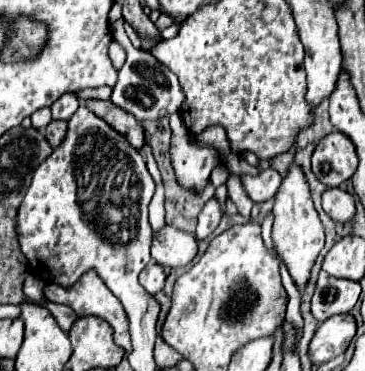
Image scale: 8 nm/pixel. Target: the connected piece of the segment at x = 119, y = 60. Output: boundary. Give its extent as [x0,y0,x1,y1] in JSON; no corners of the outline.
[109,41,125,69]

